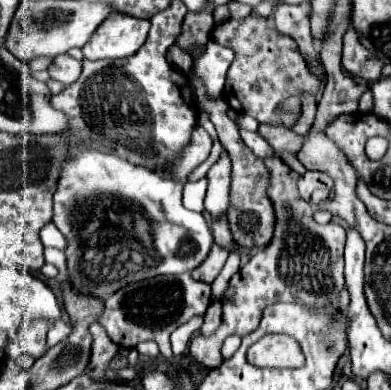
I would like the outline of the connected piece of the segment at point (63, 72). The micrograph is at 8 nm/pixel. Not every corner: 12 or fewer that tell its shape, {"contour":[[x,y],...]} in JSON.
{"contour":[[63,53],[49,65],[51,79],[71,85],[79,79],[81,61]]}

